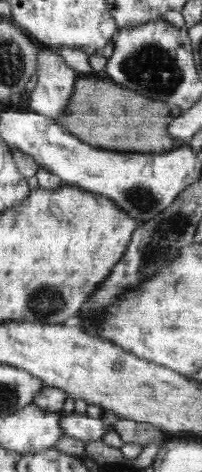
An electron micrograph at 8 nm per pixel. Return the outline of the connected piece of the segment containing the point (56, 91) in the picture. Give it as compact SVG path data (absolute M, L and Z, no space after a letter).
M53 49L37 51L37 84L29 94L29 111L49 117L61 116L71 102L78 73Z

